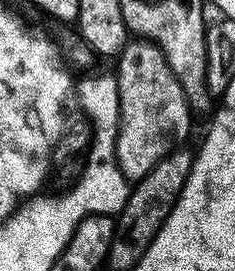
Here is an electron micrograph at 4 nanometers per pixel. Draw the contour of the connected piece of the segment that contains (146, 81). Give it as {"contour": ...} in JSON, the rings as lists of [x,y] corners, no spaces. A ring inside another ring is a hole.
{"contour":[[[131,40],[116,64],[120,107],[116,159],[127,182],[136,183],[185,142],[192,110],[162,52],[149,40]]]}

